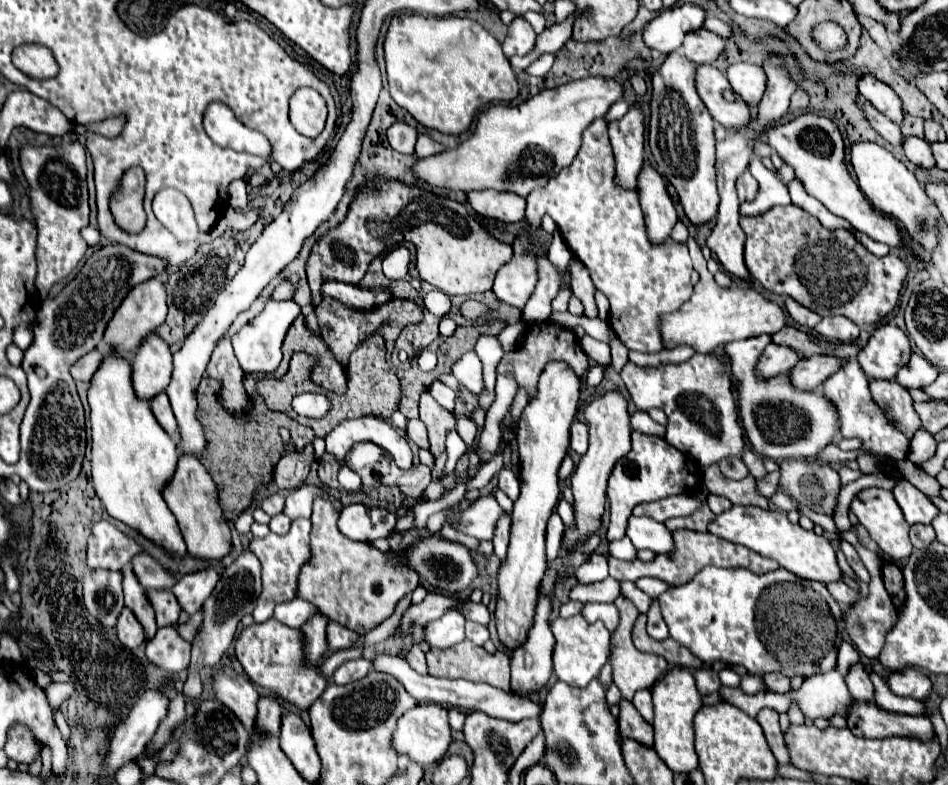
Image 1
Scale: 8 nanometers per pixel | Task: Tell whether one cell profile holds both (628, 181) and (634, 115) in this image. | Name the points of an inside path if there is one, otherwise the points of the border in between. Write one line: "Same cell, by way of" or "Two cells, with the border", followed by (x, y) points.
Same cell, by way of (637, 140)

